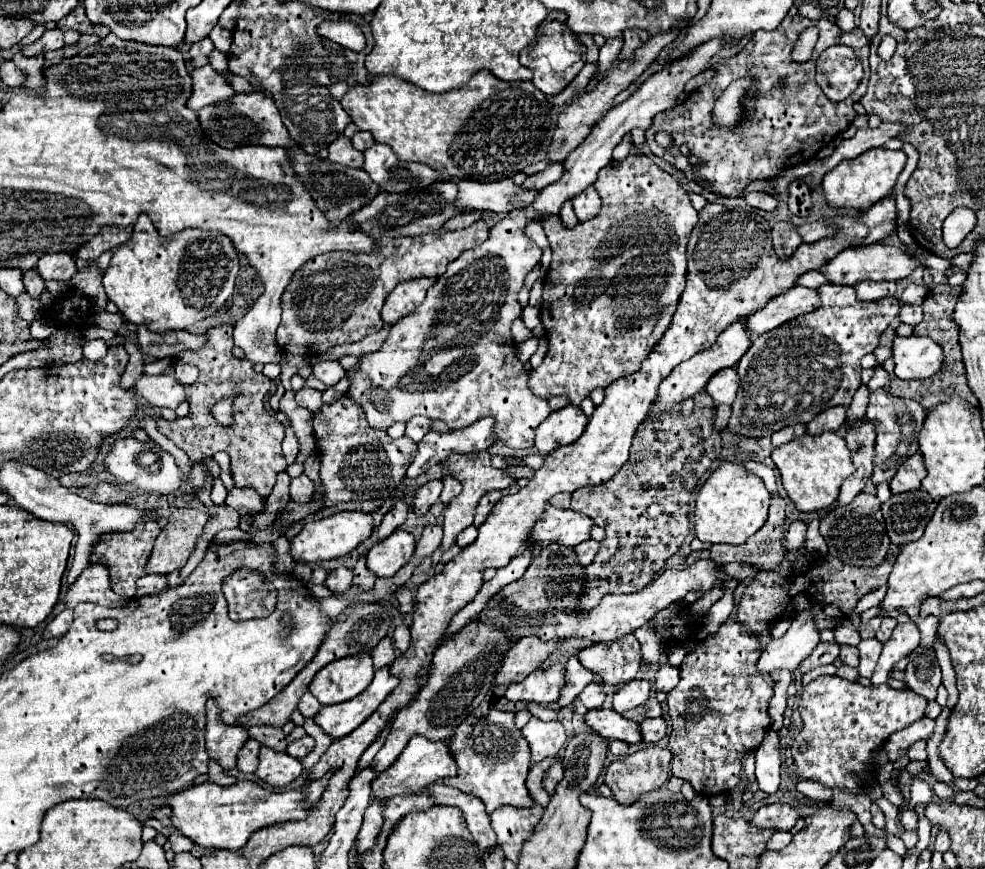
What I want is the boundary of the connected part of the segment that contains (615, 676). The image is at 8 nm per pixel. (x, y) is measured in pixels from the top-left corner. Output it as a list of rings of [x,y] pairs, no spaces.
[[[630,633],[614,643],[594,643],[582,649],[578,659],[606,685],[628,683],[640,669],[640,643]]]

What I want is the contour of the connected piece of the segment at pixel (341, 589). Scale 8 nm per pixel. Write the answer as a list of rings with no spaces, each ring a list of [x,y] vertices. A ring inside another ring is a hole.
[[[338,567],[334,569],[328,579],[326,579],[326,587],[334,593],[334,595],[340,595],[340,593],[346,593],[350,587],[352,587],[352,577],[354,573],[346,567]]]

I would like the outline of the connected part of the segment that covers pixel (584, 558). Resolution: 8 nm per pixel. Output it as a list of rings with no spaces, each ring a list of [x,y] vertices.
[[[586,539],[586,541],[582,541],[580,545],[576,545],[574,549],[576,549],[576,555],[578,555],[580,563],[582,563],[582,565],[588,565],[588,563],[596,557],[596,553],[598,553],[598,549],[600,549],[600,543],[594,541],[594,539]]]

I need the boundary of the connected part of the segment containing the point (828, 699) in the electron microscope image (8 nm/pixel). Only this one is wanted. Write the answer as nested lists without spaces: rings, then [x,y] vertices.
[[[822,675],[816,677],[810,685],[804,687],[804,693],[800,697],[800,715],[804,721],[802,731],[792,741],[792,757],[796,763],[796,773],[804,779],[816,779],[826,787],[840,787],[840,789],[852,789],[858,791],[868,781],[872,781],[874,763],[872,763],[872,751],[880,749],[886,739],[916,719],[922,719],[926,715],[926,699],[922,695],[916,695],[914,691],[896,691],[888,683],[884,685],[860,685],[846,679],[840,679],[836,675]]]

